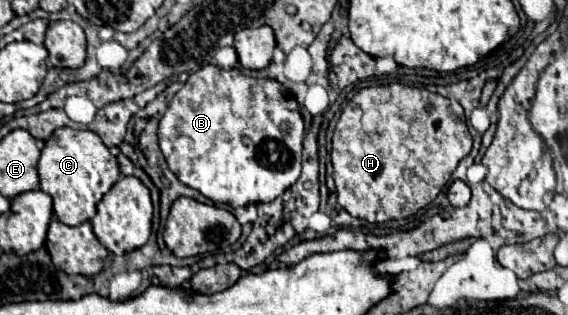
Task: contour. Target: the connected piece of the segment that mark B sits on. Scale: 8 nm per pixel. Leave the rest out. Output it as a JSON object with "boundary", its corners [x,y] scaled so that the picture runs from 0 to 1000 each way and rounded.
{"boundary":[[[361,210],[354,222],[347,222],[343,235],[333,241],[333,254],[322,267],[322,279],[305,305],[305,317],[298,324],[294,356],[287,362],[283,387],[280,387],[280,470],[298,521],[298,540],[333,597],[350,603],[361,629],[375,635],[375,641],[389,641],[389,648],[403,648],[407,660],[421,660],[421,654],[435,654],[435,648],[456,648],[456,641],[477,641],[488,622],[495,622],[512,584],[519,584],[519,571],[530,552],[530,476],[533,476],[533,375],[526,356],[526,330],[516,311],[516,298],[488,254],[477,248],[445,248],[445,241],[431,241],[424,222],[407,216],[386,216],[386,210]]]}

